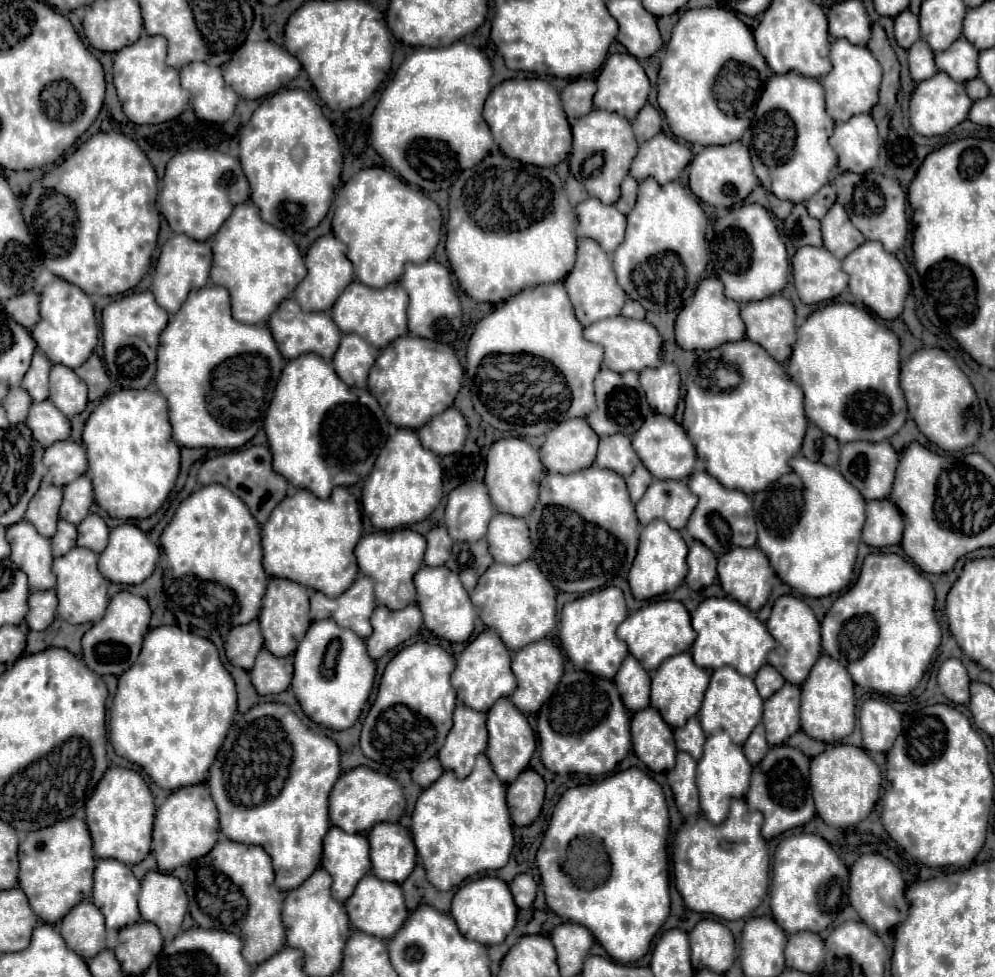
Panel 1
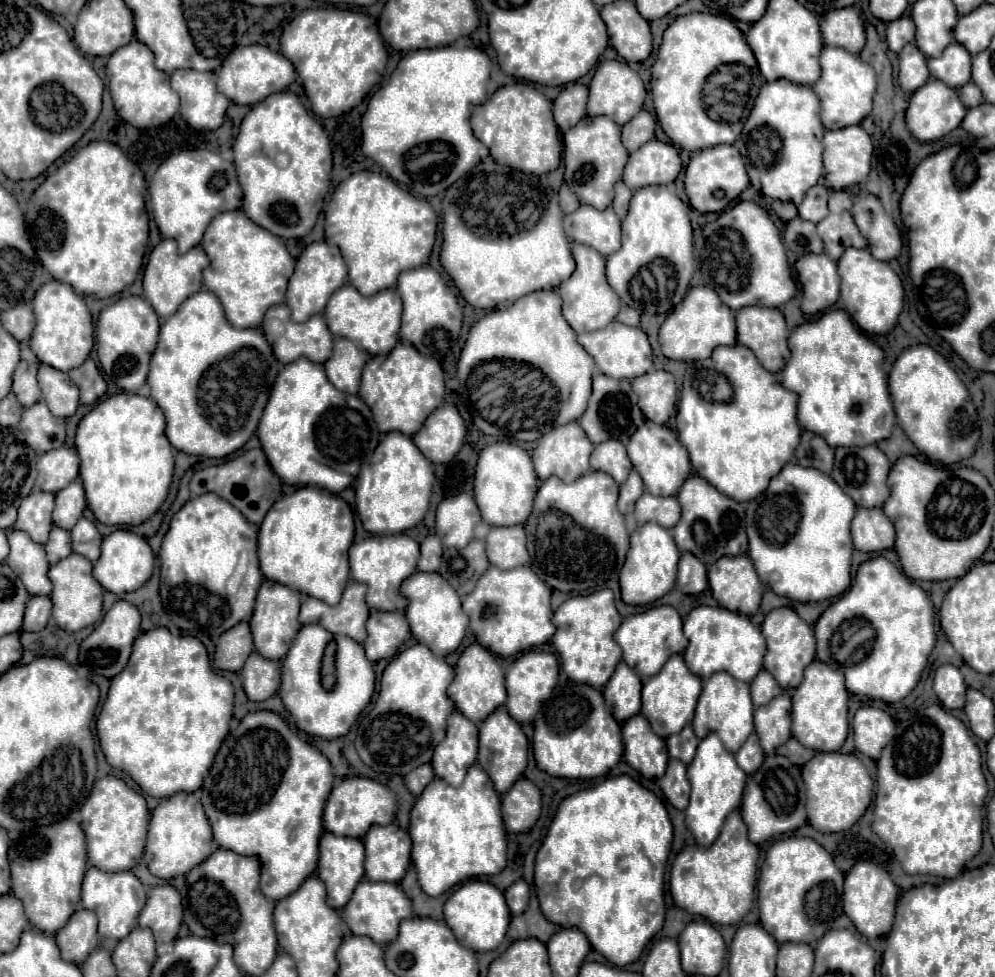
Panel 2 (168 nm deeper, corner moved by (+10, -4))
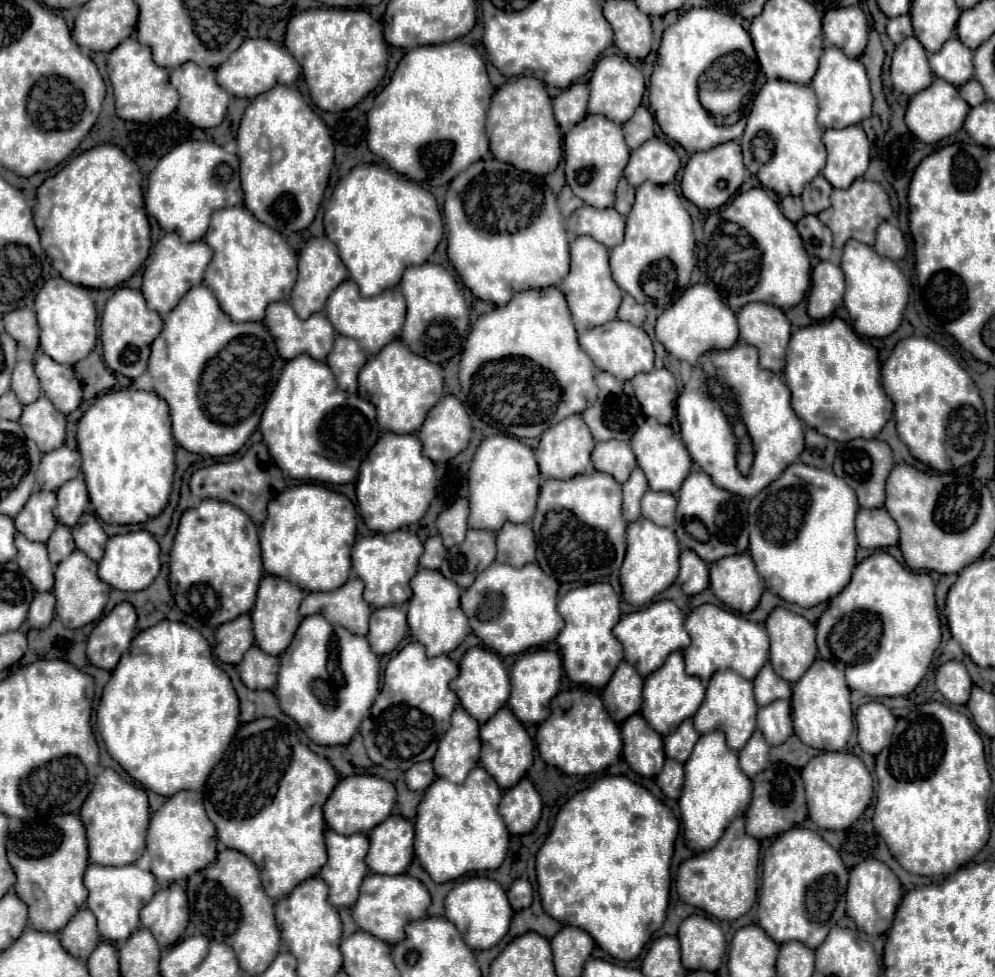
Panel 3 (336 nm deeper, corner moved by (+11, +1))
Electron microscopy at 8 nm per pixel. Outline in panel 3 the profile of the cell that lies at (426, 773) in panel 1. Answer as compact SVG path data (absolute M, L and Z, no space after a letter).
M431 762L413 764L413 766L405 772L405 782L407 782L409 790L425 792L433 780L435 780L435 772L433 772Z

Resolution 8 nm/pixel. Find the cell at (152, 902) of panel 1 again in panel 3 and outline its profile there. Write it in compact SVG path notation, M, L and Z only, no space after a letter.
M179 884L155 892L149 904L141 908L141 926L151 930L161 946L173 946L189 922L189 904Z

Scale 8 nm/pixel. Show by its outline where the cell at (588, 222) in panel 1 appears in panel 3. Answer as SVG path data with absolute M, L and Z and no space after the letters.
M585 204L567 218L567 228L579 236L587 234L607 248L613 248L623 242L625 218L615 208L599 210Z

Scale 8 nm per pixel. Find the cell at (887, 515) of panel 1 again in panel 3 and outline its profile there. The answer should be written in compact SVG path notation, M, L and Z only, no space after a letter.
M885 508L857 512L857 542L861 548L887 548L899 544L899 528Z

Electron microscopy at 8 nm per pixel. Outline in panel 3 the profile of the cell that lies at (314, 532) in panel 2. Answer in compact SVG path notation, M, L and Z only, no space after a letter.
M301 484L269 502L269 516L261 528L263 568L303 590L329 592L351 576L351 546L357 532L353 502L321 484Z

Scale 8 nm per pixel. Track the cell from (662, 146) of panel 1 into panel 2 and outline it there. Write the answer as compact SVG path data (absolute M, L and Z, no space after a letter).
M652 139L636 153L630 153L622 181L632 191L644 185L666 185L678 177L680 169L682 161L678 151L668 143Z

